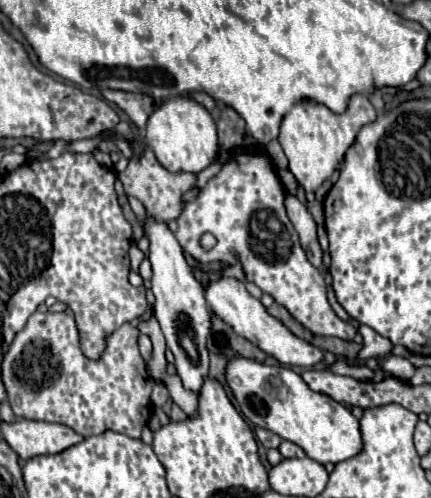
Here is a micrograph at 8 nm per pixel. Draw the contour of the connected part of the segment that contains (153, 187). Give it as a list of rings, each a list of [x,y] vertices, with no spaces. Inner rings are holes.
[[[146,146],[142,154],[136,154],[130,158],[128,166],[124,172],[120,172],[120,180],[124,184],[124,190],[128,196],[138,198],[146,212],[156,220],[156,222],[170,222],[176,220],[184,208],[182,196],[188,188],[196,184],[196,174],[192,172],[168,172],[154,156],[152,148]]]

